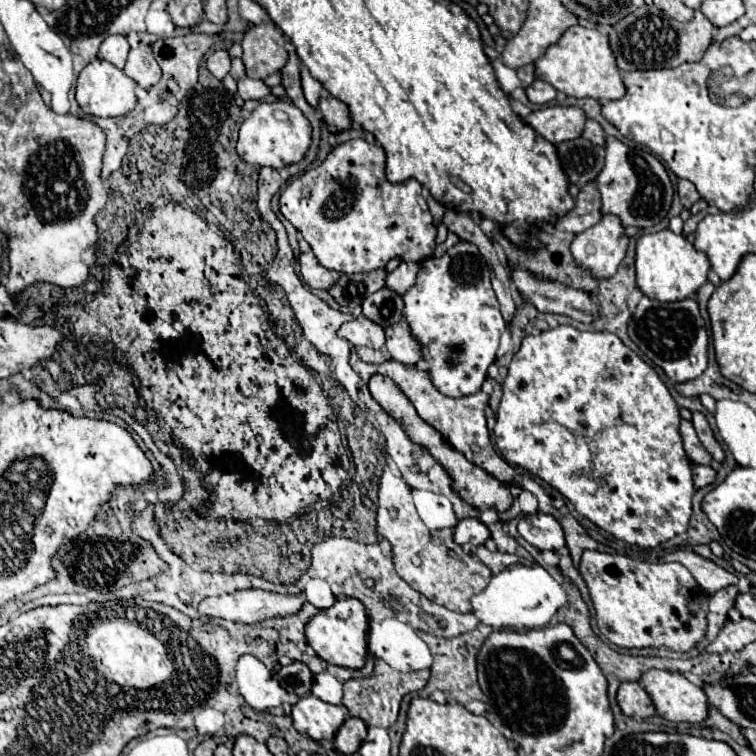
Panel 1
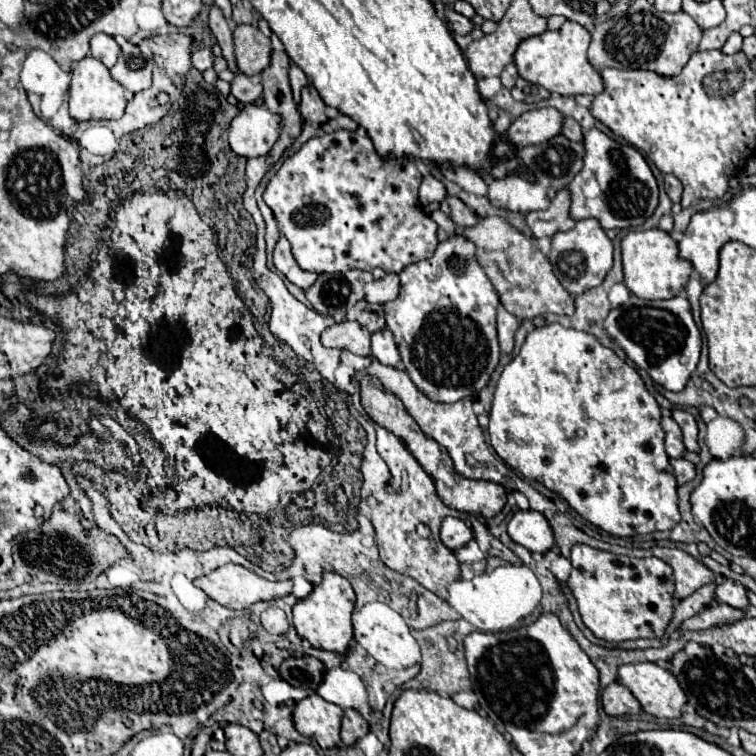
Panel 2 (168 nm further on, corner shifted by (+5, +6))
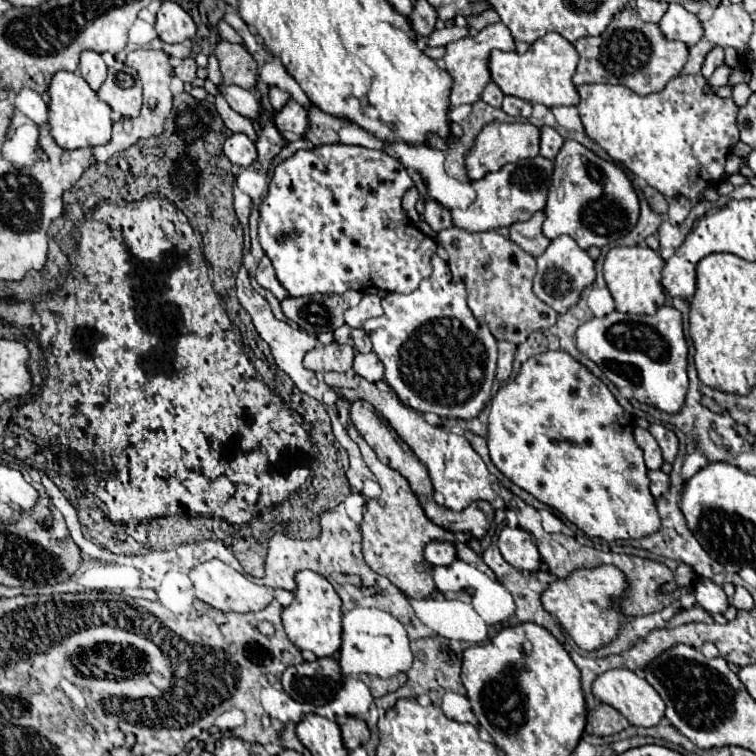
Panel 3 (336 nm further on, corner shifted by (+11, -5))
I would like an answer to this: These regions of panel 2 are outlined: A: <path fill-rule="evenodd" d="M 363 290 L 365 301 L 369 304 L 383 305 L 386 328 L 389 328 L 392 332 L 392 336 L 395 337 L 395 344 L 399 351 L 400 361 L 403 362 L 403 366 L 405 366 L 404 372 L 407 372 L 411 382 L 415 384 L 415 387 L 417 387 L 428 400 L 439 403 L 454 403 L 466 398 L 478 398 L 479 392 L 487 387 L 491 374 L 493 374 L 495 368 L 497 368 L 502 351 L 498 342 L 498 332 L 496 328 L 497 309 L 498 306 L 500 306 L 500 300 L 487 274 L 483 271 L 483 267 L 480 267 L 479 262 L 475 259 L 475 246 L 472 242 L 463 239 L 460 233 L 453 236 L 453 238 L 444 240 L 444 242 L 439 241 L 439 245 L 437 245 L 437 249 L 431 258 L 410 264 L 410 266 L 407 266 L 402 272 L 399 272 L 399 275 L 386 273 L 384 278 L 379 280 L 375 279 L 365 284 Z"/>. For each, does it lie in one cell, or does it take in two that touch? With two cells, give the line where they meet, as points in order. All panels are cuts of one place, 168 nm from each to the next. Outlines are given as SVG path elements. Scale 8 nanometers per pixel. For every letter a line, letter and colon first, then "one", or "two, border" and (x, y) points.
A: two, border (398, 275), (398, 293), (391, 301), (387, 301), (383, 305)

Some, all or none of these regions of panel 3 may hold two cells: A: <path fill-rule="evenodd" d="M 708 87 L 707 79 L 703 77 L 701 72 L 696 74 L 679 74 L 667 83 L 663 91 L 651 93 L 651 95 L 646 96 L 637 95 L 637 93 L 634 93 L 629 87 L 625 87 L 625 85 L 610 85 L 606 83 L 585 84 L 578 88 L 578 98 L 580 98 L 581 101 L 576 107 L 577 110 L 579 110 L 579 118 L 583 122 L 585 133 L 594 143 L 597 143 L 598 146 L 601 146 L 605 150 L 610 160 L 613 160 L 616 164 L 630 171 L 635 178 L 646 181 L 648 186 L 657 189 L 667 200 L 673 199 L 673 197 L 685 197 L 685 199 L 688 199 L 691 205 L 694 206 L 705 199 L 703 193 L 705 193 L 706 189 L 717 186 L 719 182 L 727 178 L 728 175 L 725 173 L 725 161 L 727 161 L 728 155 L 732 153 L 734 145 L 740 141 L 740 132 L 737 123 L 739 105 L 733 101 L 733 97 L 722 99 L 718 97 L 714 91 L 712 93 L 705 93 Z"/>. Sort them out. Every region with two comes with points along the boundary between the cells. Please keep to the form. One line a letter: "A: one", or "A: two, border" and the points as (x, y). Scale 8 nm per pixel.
A: one

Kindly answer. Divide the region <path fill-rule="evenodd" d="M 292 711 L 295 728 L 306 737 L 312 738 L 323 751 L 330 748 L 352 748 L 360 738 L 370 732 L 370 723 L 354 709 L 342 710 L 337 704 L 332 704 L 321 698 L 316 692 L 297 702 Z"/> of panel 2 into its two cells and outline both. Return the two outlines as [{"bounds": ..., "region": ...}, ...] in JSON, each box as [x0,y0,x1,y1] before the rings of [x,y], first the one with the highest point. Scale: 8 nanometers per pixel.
[{"bounds":[292,692,344,751],"region":[[[311,692],[297,702],[294,708],[292,720],[300,734],[315,740],[323,751],[343,748],[340,730],[344,711],[341,707]]]},{"bounds":[340,709,370,748],"region":[[[354,709],[344,710],[340,738],[343,748],[352,748],[360,738],[370,732],[370,723]]]}]

